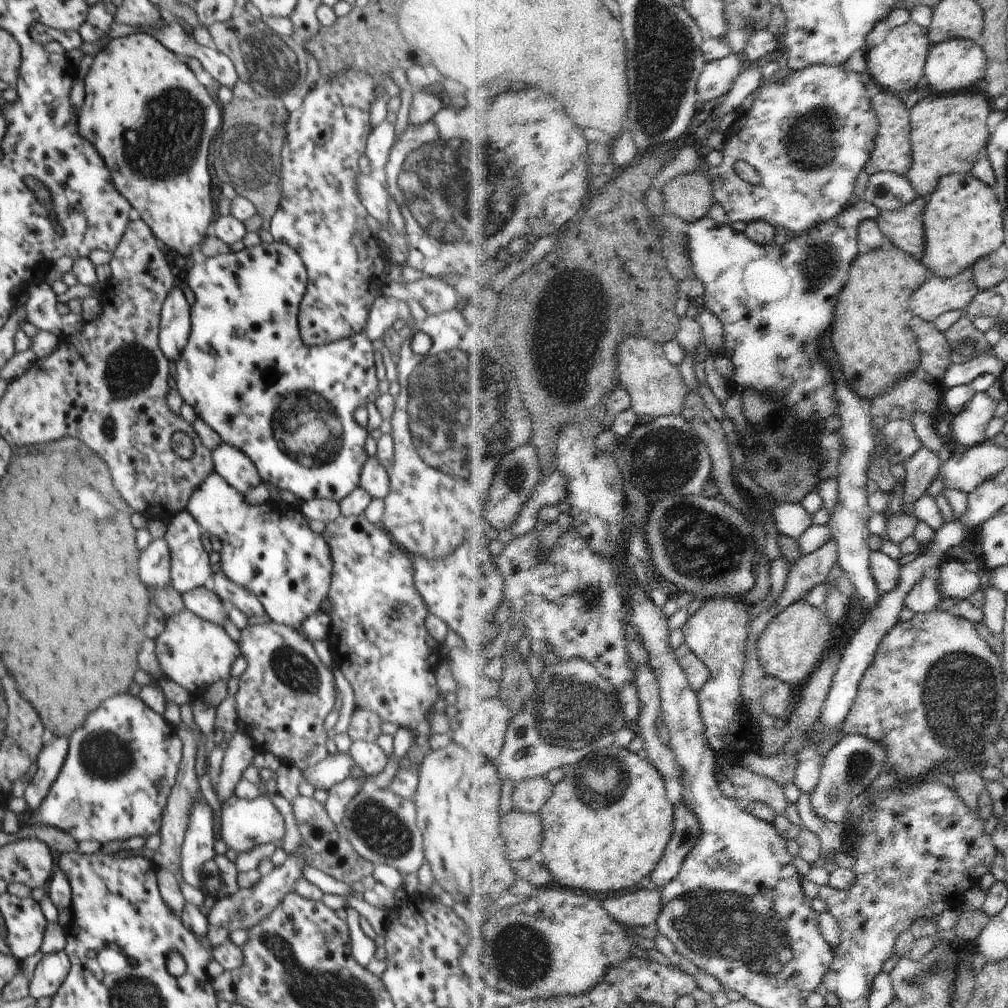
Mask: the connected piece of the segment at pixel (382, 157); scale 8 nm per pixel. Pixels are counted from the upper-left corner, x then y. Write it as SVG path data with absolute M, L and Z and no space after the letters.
M388 120L374 127L368 135L365 156L374 175L382 177L390 150L395 142L395 128Z

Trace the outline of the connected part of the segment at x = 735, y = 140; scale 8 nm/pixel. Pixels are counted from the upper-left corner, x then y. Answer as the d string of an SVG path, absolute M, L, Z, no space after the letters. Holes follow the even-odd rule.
M814 64L814 66L810 66L810 68L806 68L806 70L802 70L802 72L793 72L791 75L786 77L784 82L774 82L772 84L768 84L768 86L764 86L759 90L759 95L753 105L753 107L745 113L738 122L738 126L735 130L733 130L729 134L730 144L728 148L724 150L724 160L723 163L719 167L711 167L708 168L708 172L710 174L710 180L712 180L714 184L714 194L715 200L720 203L720 205L726 210L727 215L729 216L729 220L731 222L738 222L738 220L743 221L744 223L756 222L756 220L768 220L770 224L774 224L774 226L778 228L782 228L782 230L788 230L793 236L802 236L804 232L809 232L810 228L816 228L818 224L822 224L822 222L826 222L826 220L834 220L834 218L838 218L846 209L850 206L850 202L852 202L852 198L854 198L854 190L856 190L856 182L858 182L858 176L864 172L866 166L868 166L870 160L873 159L874 151L877 150L877 140L878 136L881 134L881 119L878 116L877 109L874 108L873 98L870 98L870 94L868 94L868 86L866 86L866 81L868 80L867 74L861 74L856 72L848 72L846 68L842 68L840 66L830 66L829 64ZM740 160L745 160L748 164L754 166L756 171L761 175L761 184L752 184L752 182L748 182L748 180L744 180L740 174L738 174L738 170L736 170L736 164L740 162Z

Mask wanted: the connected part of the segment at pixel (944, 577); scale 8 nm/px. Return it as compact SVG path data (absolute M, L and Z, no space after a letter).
M960 560L944 564L939 575L938 592L942 599L953 598L957 601L969 599L985 582L981 572L969 572Z

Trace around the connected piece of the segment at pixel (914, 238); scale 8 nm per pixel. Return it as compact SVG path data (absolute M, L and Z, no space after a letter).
M923 197L898 211L883 211L878 218L882 232L895 245L922 257L925 252L925 208L928 203Z

